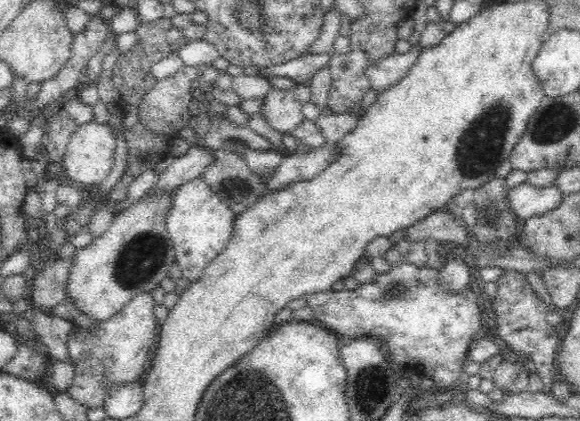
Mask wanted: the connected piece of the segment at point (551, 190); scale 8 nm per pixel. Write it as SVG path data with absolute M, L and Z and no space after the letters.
M527 182L520 184L507 194L510 210L519 221L531 220L537 216L545 216L555 210L563 200L561 192L555 185L547 188L536 188Z

